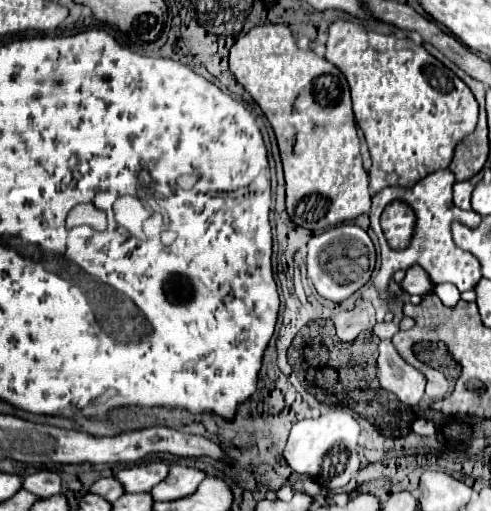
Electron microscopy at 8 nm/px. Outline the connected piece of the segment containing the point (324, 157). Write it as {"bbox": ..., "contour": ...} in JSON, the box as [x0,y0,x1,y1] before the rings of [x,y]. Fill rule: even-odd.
{"bbox":[229,25,371,231],"contour":[[[285,25],[253,27],[249,33],[239,37],[229,53],[229,69],[235,79],[245,87],[245,91],[255,99],[255,103],[263,109],[275,131],[285,171],[289,217],[309,231],[325,231],[333,225],[353,221],[355,217],[367,213],[371,209],[369,175],[363,169],[363,159],[359,153],[357,125],[345,75],[333,63],[317,57],[313,51],[299,49],[291,31]],[[291,131],[295,131],[293,145],[287,143],[291,141]]]}

